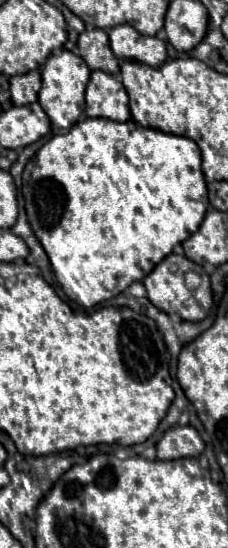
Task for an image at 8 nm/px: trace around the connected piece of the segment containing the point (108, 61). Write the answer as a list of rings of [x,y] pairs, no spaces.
[[[87,29],[79,35],[77,41],[79,55],[85,59],[89,69],[99,69],[105,73],[119,73],[119,63],[109,47],[109,37],[105,29]]]

